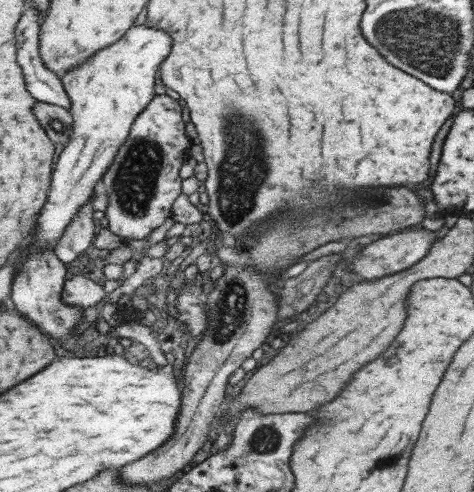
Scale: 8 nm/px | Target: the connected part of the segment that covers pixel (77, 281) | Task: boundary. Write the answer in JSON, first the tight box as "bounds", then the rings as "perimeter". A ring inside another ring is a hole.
{"bounds":[61,275,105,306],"perimeter":[[[82,275],[64,280],[61,291],[61,302],[70,306],[94,306],[105,296],[102,287]]]}

